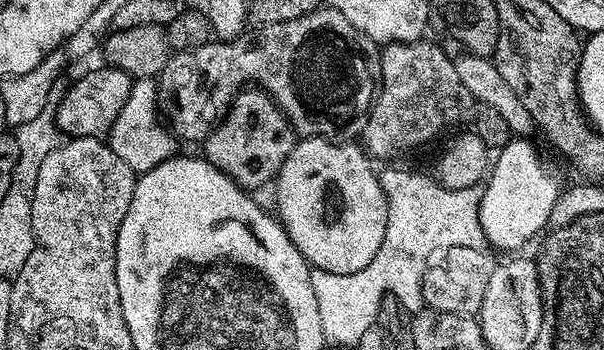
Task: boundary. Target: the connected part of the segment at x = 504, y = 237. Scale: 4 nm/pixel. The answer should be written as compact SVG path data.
M525 137L510 138L508 145L500 148L492 160L487 182L481 193L481 208L479 209L479 221L485 234L485 242L490 248L493 246L501 251L520 252L520 247L528 239L535 238L545 226L550 226L553 211L558 208L558 199L563 190L562 184L557 184L552 169L541 160L536 145L529 142L533 141Z

